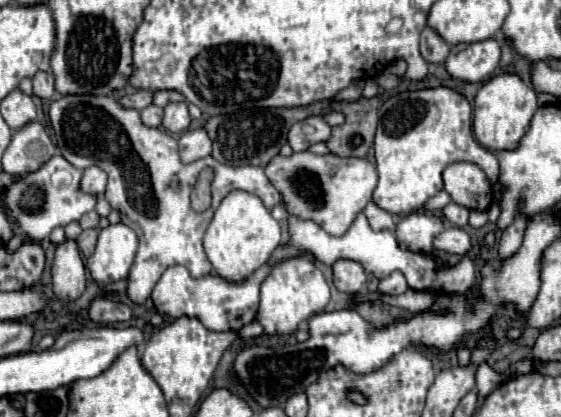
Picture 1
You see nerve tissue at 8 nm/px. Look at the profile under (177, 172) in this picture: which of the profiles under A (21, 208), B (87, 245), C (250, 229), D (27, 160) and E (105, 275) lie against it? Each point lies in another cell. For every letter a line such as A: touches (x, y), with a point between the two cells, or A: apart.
A: touches (69, 161)
B: apart
C: touches (244, 191)
D: touches (54, 142)
E: touches (137, 247)

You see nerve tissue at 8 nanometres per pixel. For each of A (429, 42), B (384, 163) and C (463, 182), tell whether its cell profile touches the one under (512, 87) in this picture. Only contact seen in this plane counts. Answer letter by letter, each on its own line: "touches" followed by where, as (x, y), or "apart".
A: apart
B: touches (474, 136)
C: apart

